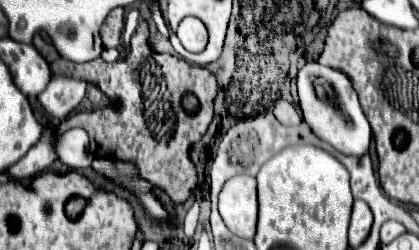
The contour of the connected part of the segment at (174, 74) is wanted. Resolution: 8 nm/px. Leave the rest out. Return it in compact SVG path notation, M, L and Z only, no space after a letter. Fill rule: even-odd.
M144 18L132 36L132 52L114 64L104 60L70 64L58 56L46 38L38 38L34 46L50 64L52 74L68 74L68 70L78 70L82 72L82 78L100 86L100 90L110 98L110 104L100 110L84 114L78 112L62 120L58 126L62 132L80 126L96 144L98 156L136 160L142 176L162 188L174 200L174 204L182 204L194 194L198 176L196 166L190 160L190 148L206 134L214 114L216 78L210 70L192 66L178 56L154 52L148 44L148 24ZM186 92L192 92L200 102L198 110L192 114L182 108L182 96Z

